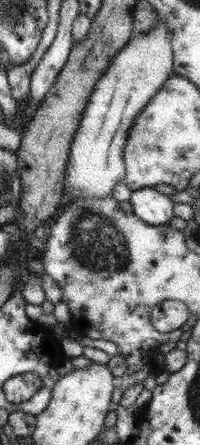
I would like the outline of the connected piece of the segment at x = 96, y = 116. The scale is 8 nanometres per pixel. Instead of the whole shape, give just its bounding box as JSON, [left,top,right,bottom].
[63,18,172,200]

